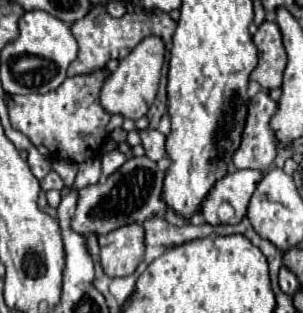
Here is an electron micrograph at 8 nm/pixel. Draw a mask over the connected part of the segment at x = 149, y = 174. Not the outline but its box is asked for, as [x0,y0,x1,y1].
[72,156,168,234]

